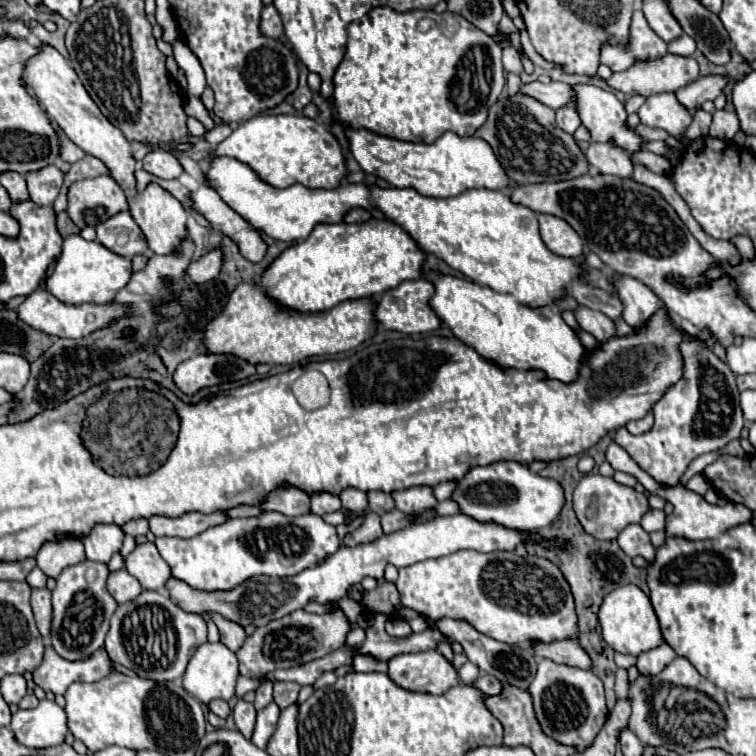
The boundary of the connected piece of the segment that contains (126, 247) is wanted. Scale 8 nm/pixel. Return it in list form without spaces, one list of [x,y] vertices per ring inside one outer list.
[[[119,212],[117,216],[101,222],[97,226],[97,242],[125,258],[149,252],[145,236],[129,212]]]

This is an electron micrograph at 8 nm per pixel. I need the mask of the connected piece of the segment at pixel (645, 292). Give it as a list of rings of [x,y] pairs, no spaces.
[[[613,276],[613,286],[621,302],[625,304],[623,320],[631,328],[645,328],[651,316],[663,308],[663,302],[657,298],[657,294],[631,276]]]

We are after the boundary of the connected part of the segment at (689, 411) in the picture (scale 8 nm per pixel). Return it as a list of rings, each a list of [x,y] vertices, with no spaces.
[[[683,328],[681,332],[685,336],[679,344],[679,352],[683,356],[683,376],[665,390],[659,402],[655,402],[655,426],[647,434],[639,436],[629,434],[625,428],[619,428],[615,434],[615,442],[663,486],[675,486],[691,460],[727,446],[745,428],[735,374],[711,352],[705,340]]]

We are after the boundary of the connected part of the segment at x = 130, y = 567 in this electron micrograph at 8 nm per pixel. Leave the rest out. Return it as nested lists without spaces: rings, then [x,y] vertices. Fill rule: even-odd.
[[[145,542],[139,544],[125,560],[125,568],[129,574],[133,574],[145,590],[161,590],[167,580],[171,578],[169,566],[157,552],[155,544]]]

